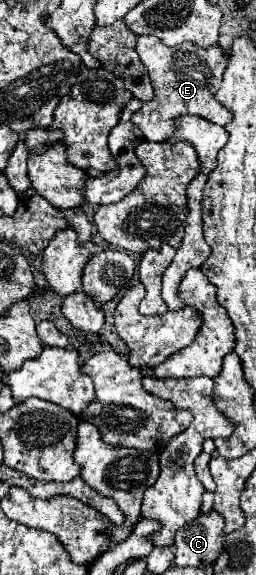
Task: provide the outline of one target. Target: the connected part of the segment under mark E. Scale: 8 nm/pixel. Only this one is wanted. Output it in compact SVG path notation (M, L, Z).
M140 36L136 52L146 66L154 88L154 100L142 104L132 116L132 122L144 132L146 140L162 142L170 138L176 132L176 118L184 114L196 114L220 126L226 126L232 120L232 112L228 112L228 108L224 108L214 96L226 68L226 58L220 48L200 48L190 42L168 48L158 38Z

